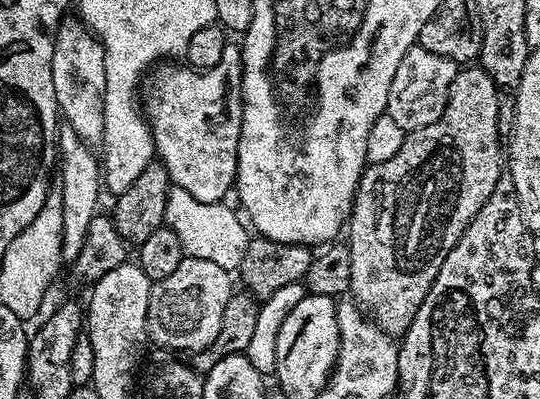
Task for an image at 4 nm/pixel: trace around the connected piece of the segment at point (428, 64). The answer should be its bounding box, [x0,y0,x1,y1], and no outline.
[387,45,458,133]

